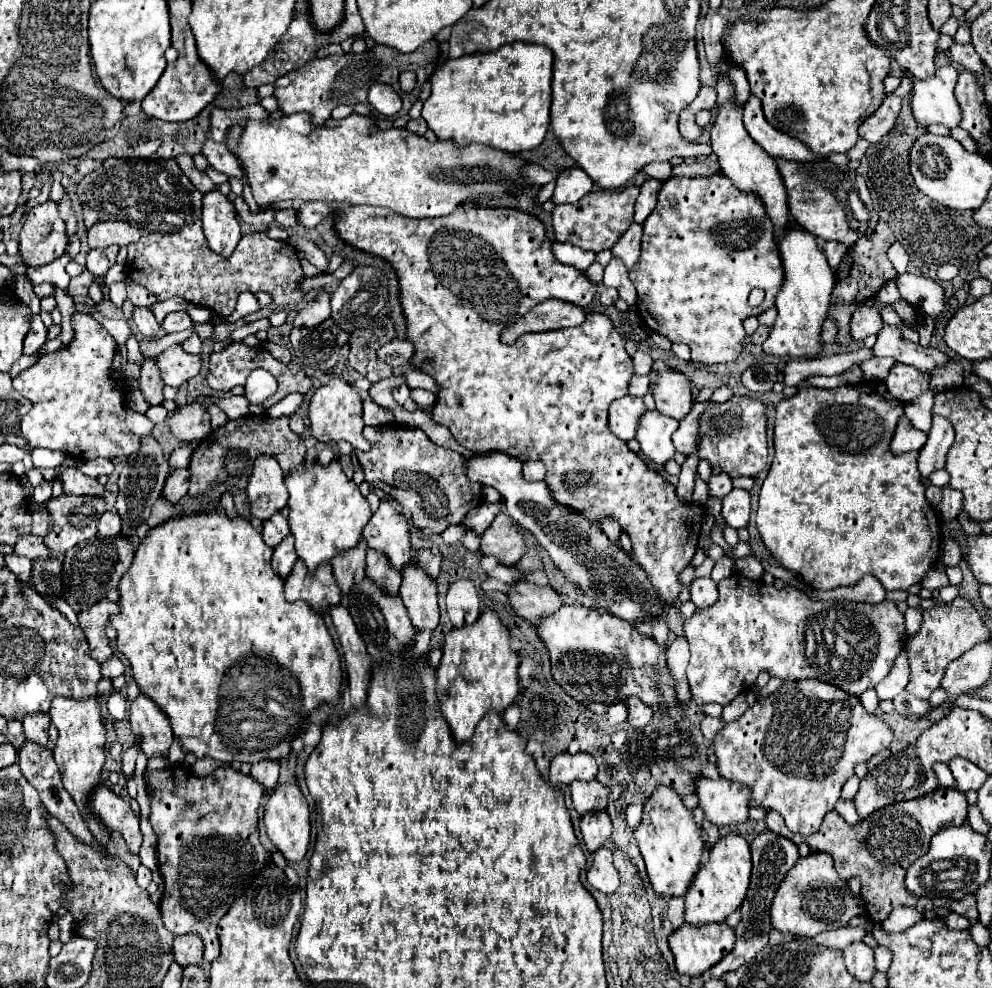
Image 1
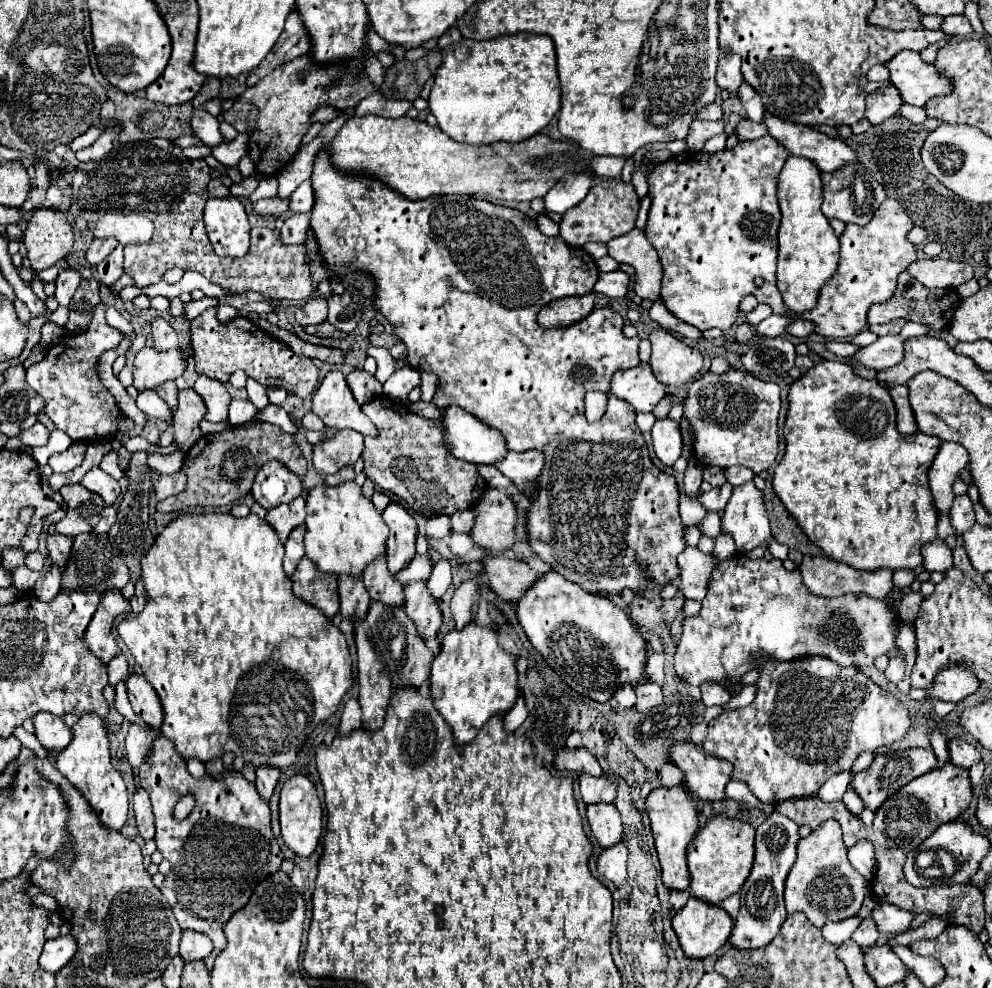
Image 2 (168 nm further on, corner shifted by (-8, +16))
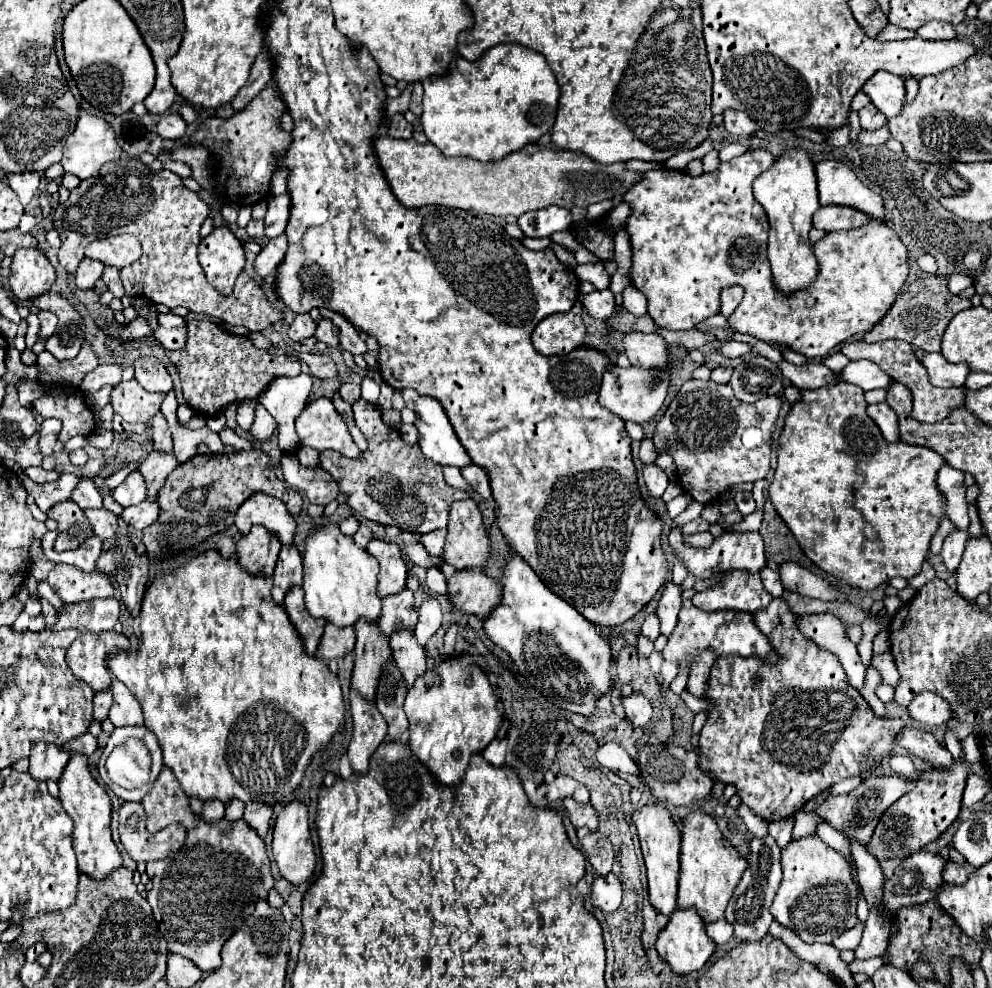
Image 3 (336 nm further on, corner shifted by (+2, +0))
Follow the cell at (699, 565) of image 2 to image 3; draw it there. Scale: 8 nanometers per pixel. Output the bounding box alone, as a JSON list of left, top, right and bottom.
[655,582,681,636]

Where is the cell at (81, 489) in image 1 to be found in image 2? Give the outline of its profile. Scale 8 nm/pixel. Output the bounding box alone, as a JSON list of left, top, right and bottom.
[81,466,121,506]

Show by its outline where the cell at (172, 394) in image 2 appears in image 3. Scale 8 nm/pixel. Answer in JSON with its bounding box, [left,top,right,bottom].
[151,412,173,452]

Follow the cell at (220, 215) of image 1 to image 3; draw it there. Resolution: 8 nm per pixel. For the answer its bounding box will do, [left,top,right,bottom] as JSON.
[199,226,245,296]

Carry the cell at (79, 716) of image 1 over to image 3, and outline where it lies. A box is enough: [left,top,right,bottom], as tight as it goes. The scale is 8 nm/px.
[59,754,123,880]

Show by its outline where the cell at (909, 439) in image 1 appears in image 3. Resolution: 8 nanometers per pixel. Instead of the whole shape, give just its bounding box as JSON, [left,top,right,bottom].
[867,402,899,442]

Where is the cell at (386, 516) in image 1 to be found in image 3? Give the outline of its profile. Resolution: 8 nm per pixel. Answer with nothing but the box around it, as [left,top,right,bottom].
[367,538,407,596]

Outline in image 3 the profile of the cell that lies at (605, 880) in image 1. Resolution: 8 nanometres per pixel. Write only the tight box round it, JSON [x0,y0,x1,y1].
[591,874,621,914]

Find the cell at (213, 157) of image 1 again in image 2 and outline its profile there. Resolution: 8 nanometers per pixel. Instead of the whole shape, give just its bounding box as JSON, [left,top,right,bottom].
[191,110,223,148]

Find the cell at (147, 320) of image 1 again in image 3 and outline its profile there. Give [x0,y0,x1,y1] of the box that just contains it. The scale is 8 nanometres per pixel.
[135,356,173,394]

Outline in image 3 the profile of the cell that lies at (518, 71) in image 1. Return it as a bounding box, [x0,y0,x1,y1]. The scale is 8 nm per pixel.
[421,44,559,162]

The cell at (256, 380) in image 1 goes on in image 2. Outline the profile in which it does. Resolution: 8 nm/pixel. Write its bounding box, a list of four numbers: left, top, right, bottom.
[247,380,269,410]

